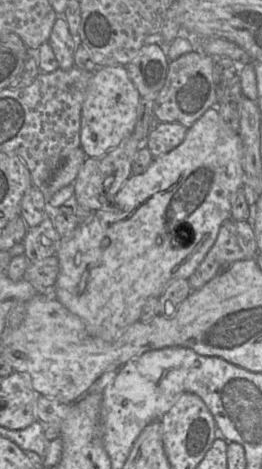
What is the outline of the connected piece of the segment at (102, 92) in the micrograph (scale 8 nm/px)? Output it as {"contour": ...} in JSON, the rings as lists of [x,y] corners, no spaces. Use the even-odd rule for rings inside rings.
{"contour":[[[122,65],[97,67],[81,112],[80,143],[87,157],[101,157],[132,135],[137,123],[140,94]]]}

